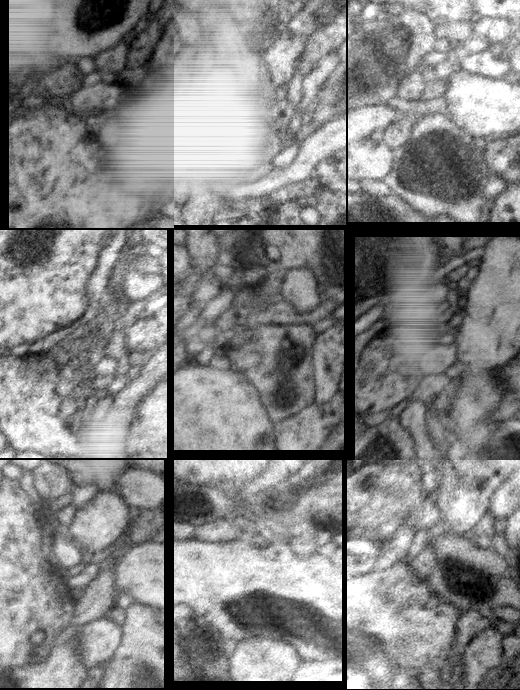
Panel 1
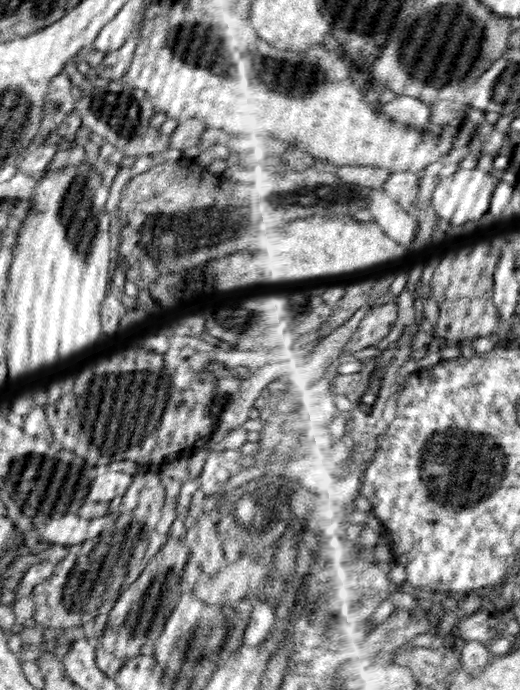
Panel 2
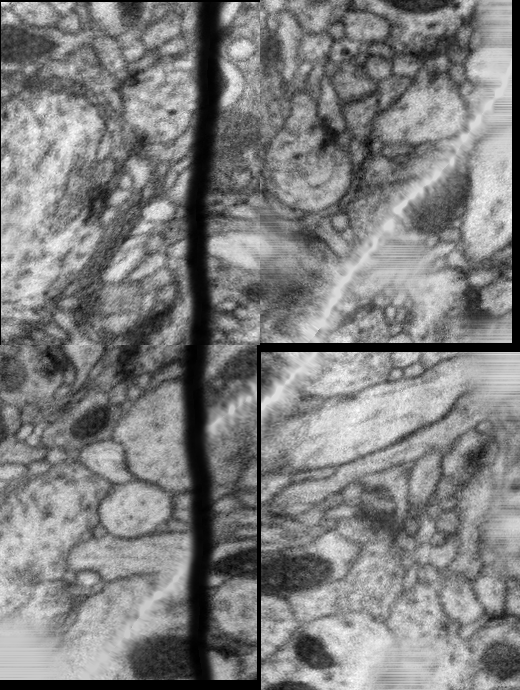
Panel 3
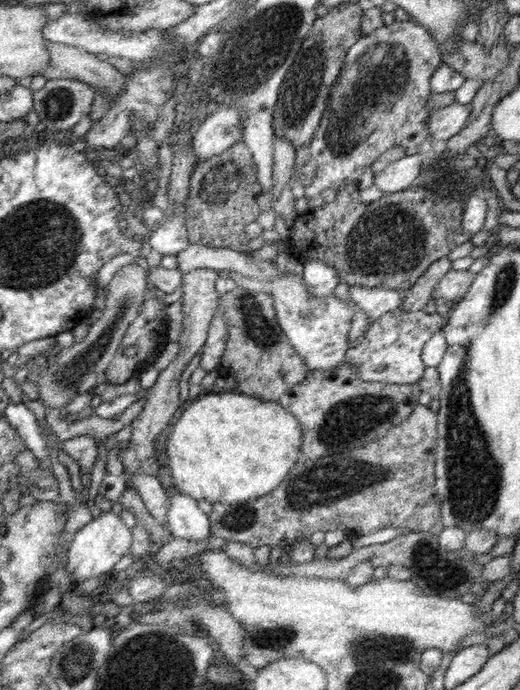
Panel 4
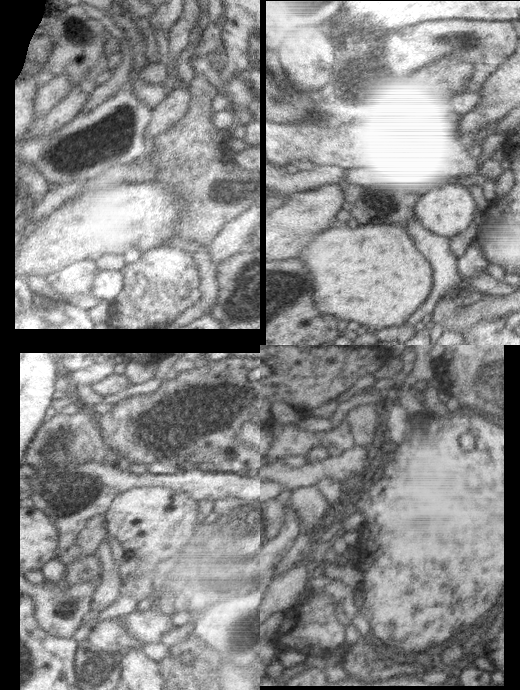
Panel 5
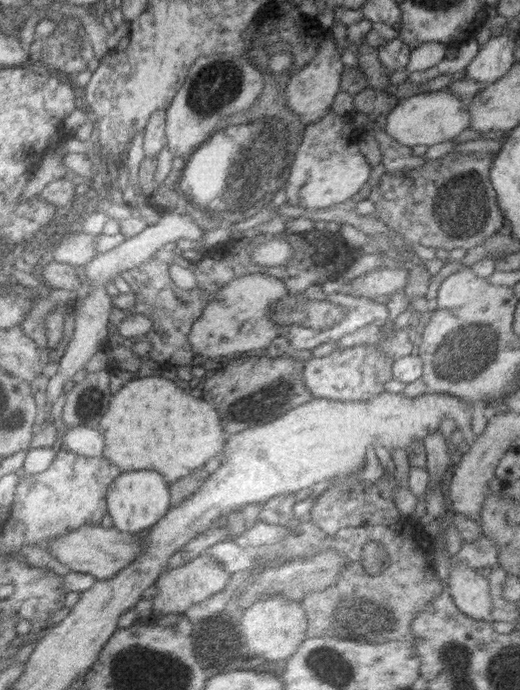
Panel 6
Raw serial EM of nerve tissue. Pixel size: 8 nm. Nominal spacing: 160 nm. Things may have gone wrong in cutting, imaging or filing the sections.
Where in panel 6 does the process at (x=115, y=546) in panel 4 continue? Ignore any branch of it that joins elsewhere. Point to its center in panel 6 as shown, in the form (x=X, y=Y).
(x=135, y=501)

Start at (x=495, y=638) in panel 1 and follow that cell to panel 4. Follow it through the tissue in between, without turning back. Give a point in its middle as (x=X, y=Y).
(x=468, y=660)

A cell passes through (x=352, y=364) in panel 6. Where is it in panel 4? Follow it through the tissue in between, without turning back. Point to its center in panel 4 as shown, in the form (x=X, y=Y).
(x=388, y=354)

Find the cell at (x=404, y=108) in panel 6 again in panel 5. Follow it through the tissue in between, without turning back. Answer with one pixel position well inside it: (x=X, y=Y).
(x=24, y=537)

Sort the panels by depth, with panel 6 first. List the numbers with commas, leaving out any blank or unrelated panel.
6, 3, 5, 1, 2, 4

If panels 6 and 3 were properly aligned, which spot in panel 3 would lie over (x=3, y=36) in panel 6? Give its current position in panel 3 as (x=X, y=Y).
(x=16, y=51)

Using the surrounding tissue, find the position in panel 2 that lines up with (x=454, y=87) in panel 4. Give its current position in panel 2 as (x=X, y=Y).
(x=29, y=560)

